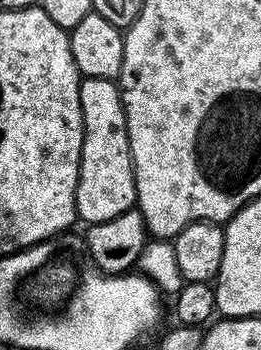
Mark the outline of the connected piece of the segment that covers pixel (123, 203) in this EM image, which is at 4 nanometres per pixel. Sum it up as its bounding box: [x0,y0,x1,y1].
[75,78,136,224]

